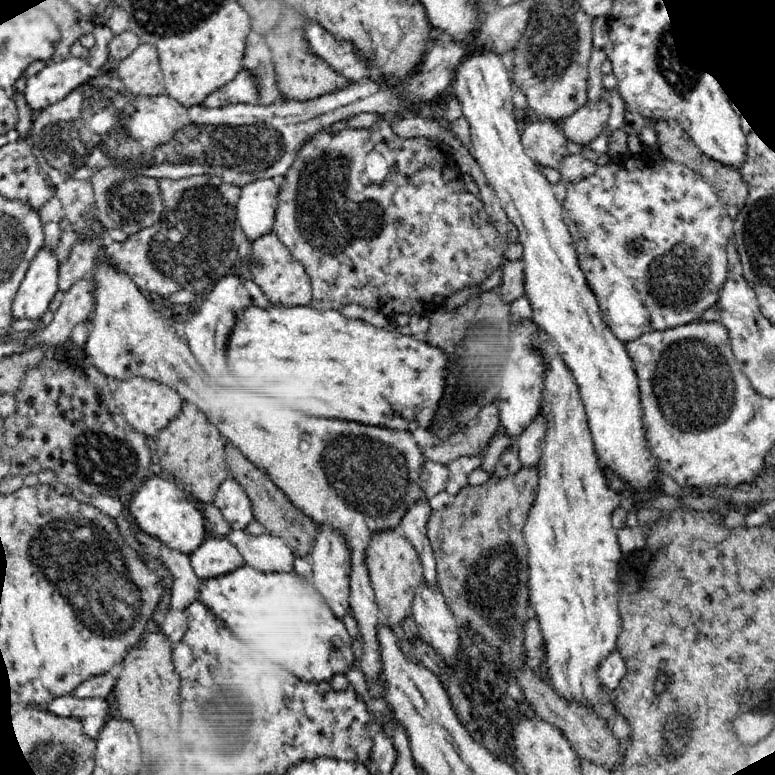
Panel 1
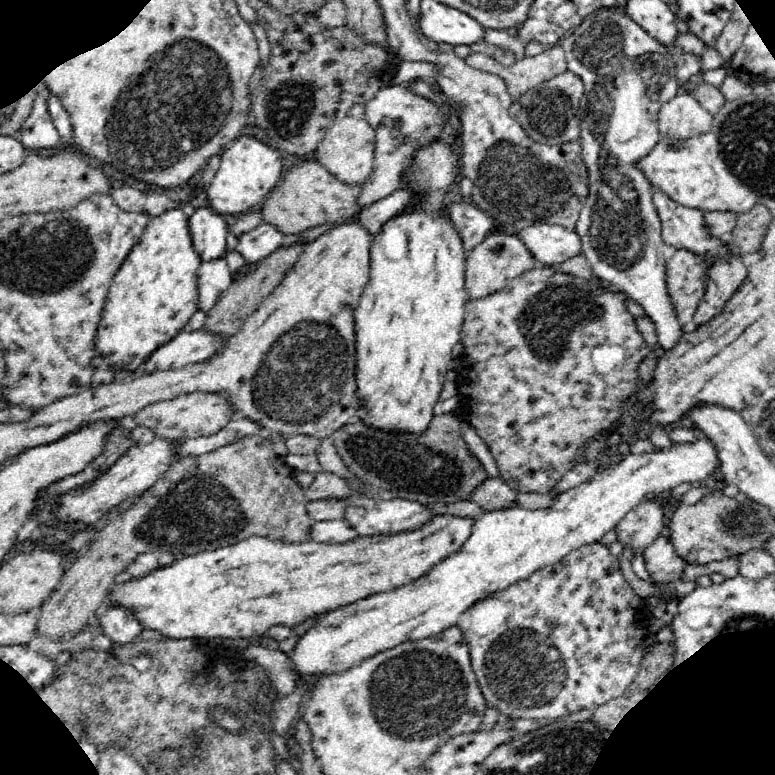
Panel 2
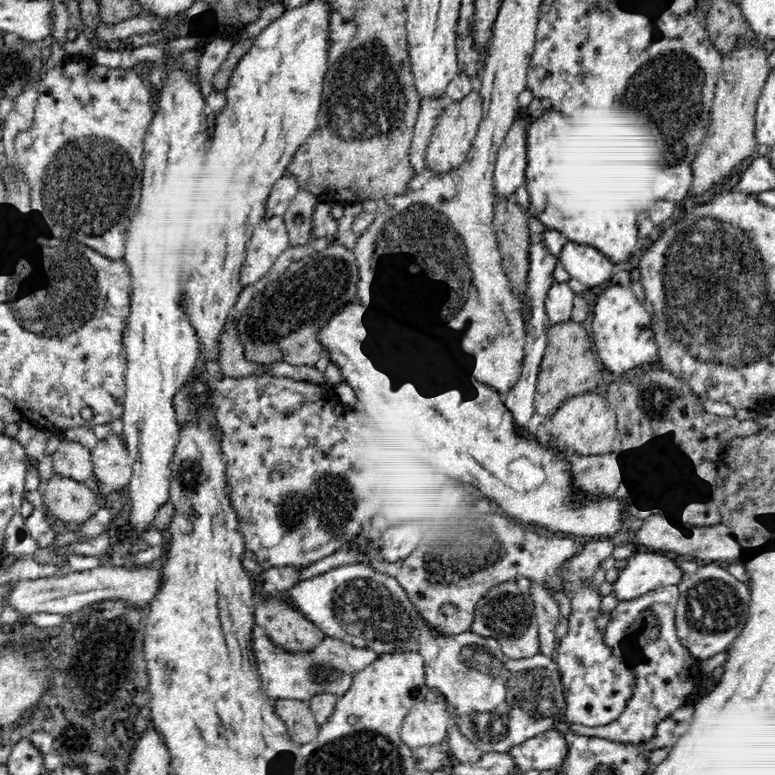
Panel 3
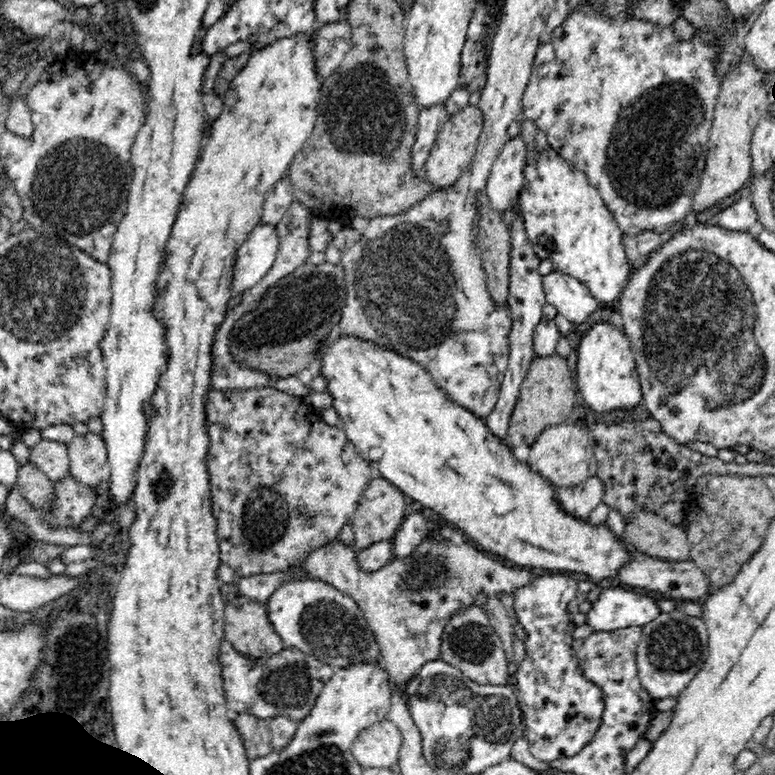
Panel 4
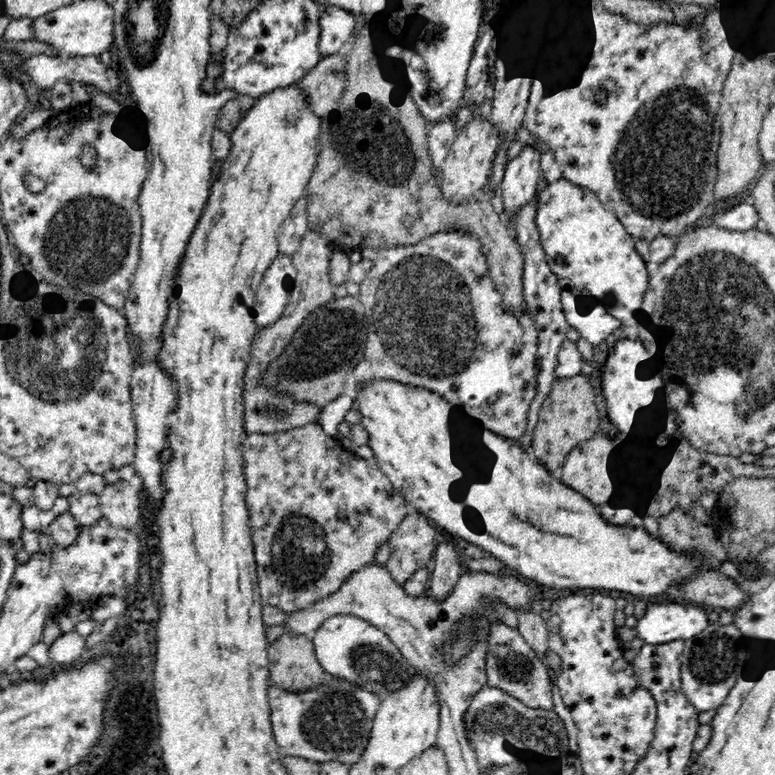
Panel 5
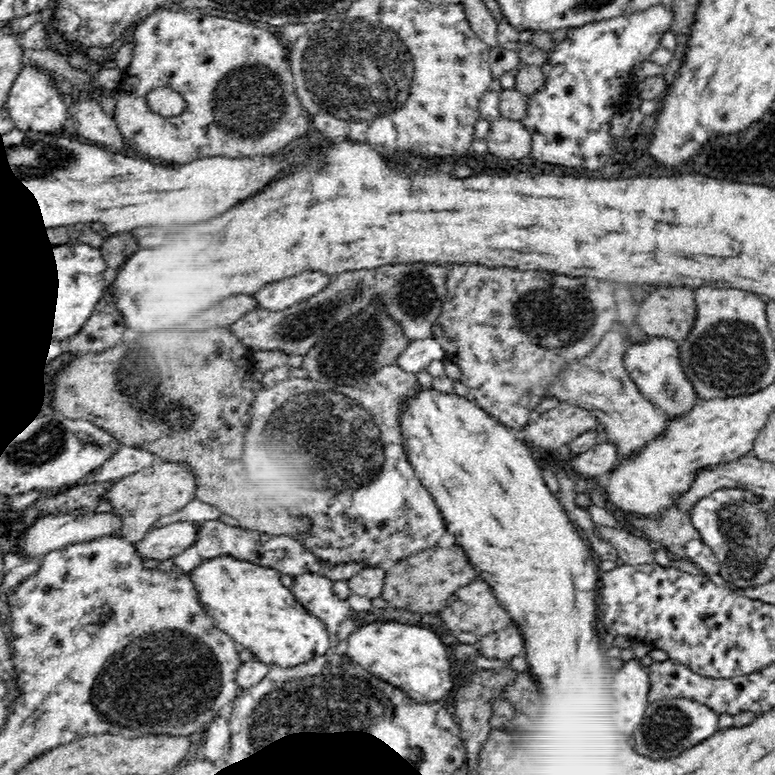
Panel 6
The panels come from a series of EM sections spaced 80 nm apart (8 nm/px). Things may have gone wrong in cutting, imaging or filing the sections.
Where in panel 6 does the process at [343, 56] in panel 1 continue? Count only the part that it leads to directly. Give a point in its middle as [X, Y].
[730, 352]

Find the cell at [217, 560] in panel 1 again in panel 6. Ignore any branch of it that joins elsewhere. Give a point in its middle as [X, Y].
[315, 592]

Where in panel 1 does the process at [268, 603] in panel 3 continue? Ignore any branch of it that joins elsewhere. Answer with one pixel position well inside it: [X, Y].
[300, 76]

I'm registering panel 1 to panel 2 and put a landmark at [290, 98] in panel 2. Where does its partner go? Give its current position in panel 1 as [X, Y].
[90, 459]

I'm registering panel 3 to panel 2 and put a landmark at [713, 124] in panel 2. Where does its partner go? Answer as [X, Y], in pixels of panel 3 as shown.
[408, 745]

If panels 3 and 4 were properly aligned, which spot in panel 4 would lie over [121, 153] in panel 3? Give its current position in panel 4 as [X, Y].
[115, 157]

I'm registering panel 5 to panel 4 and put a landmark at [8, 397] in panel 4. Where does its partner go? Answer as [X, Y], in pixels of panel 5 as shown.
[36, 454]

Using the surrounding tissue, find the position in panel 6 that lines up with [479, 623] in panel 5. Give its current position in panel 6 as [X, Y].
[629, 498]

